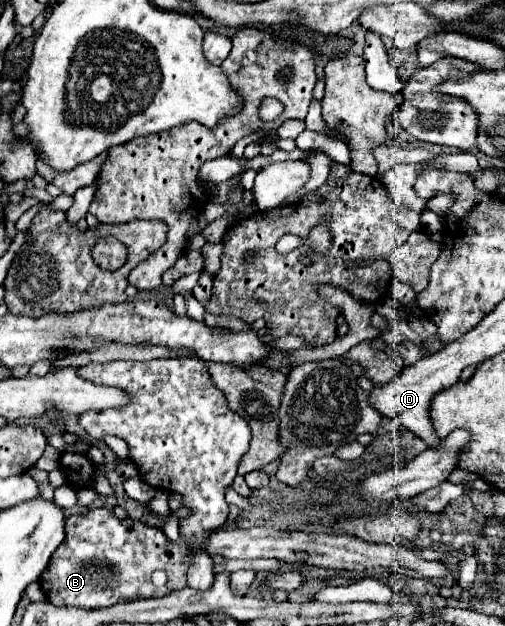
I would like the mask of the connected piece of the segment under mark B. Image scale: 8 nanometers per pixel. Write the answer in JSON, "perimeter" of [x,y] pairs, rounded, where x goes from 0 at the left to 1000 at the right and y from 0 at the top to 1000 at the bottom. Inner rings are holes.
{"perimeter":[[[186,812],[131,831],[131,863],[103,885],[75,930],[95,962],[111,968],[214,971],[234,962],[317,955],[364,939],[360,923],[368,923],[376,898],[380,885],[360,863],[341,869],[313,843],[297,843],[261,827],[234,827],[214,812]],[[190,891],[210,901],[198,911],[210,923],[198,930],[190,927]]]}

